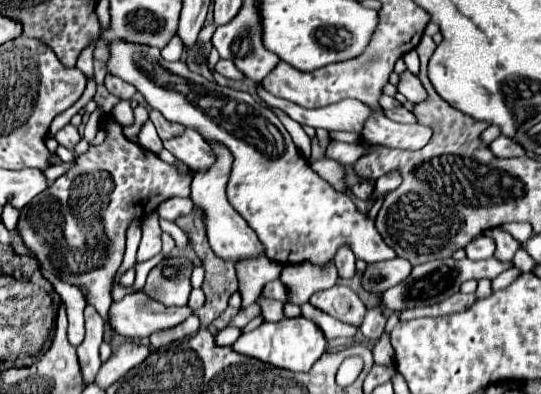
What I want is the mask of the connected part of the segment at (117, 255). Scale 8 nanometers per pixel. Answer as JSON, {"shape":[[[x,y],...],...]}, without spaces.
{"shape":[[[101,116],[101,128],[105,128],[105,132],[107,132],[105,142],[103,142],[101,146],[97,146],[97,148],[89,148],[87,154],[83,154],[81,158],[77,158],[75,166],[73,166],[69,172],[65,172],[61,178],[57,178],[57,180],[51,184],[49,190],[45,190],[43,194],[39,194],[39,196],[23,210],[23,214],[21,214],[21,218],[19,218],[17,232],[23,236],[25,244],[35,252],[37,260],[41,260],[43,266],[45,266],[49,272],[57,274],[61,280],[71,282],[71,284],[75,284],[75,286],[85,286],[85,288],[89,290],[89,302],[97,308],[97,312],[99,312],[103,318],[107,318],[107,310],[109,310],[109,306],[111,306],[111,302],[113,302],[113,298],[111,298],[111,288],[113,288],[115,272],[119,270],[119,266],[121,266],[121,262],[123,262],[123,254],[125,254],[125,232],[127,232],[127,226],[129,226],[131,218],[143,218],[143,216],[147,216],[149,212],[153,212],[153,210],[155,210],[163,200],[167,200],[167,198],[173,198],[173,196],[189,196],[189,192],[191,192],[189,186],[191,186],[191,180],[193,180],[193,170],[189,170],[189,174],[181,174],[177,166],[163,162],[159,156],[155,156],[155,154],[143,150],[141,146],[137,146],[135,142],[127,140],[127,138],[123,136],[123,126],[121,126],[113,116]]]}

